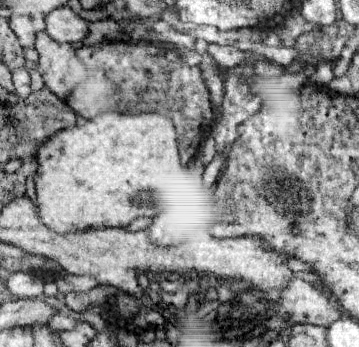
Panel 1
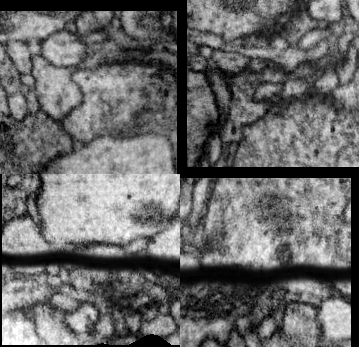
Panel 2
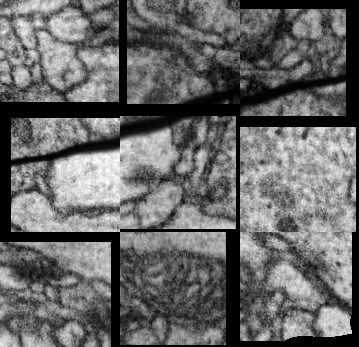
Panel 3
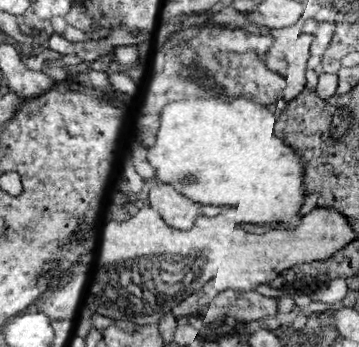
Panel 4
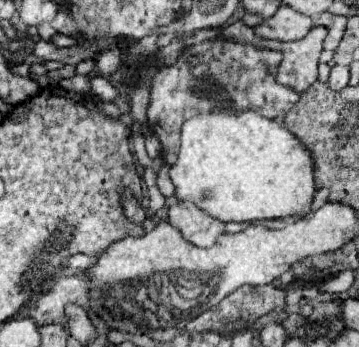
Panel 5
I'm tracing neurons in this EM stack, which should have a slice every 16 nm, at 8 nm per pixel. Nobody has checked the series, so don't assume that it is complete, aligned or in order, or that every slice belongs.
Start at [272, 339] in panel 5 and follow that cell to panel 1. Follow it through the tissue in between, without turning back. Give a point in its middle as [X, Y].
[77, 341]

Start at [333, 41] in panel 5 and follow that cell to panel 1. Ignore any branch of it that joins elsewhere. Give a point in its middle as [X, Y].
[26, 28]

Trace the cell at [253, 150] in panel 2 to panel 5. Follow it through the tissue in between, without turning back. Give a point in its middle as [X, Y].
[63, 164]

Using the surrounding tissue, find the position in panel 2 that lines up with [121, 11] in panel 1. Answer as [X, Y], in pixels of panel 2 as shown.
[118, 31]

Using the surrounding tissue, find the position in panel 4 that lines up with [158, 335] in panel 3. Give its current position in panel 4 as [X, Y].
[170, 333]

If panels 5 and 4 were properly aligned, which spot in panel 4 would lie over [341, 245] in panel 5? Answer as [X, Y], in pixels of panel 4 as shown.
[332, 252]

